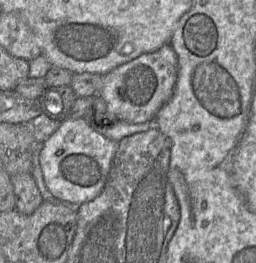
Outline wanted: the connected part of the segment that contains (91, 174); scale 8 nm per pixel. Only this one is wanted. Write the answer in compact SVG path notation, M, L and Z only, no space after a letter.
M66 119L43 143L39 153L39 165L47 190L59 201L79 206L96 198L105 185L119 141L108 140L94 131L84 119Z

